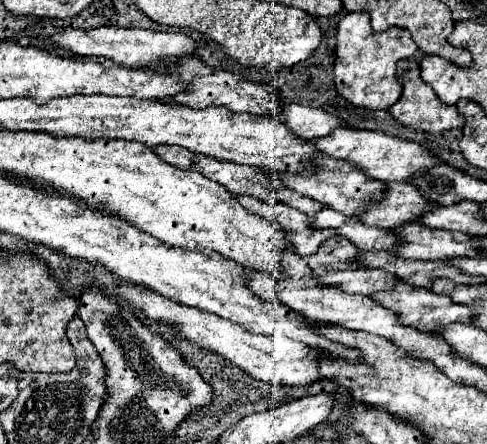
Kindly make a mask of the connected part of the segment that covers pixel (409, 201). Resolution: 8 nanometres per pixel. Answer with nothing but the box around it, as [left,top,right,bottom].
[359,182,429,228]

